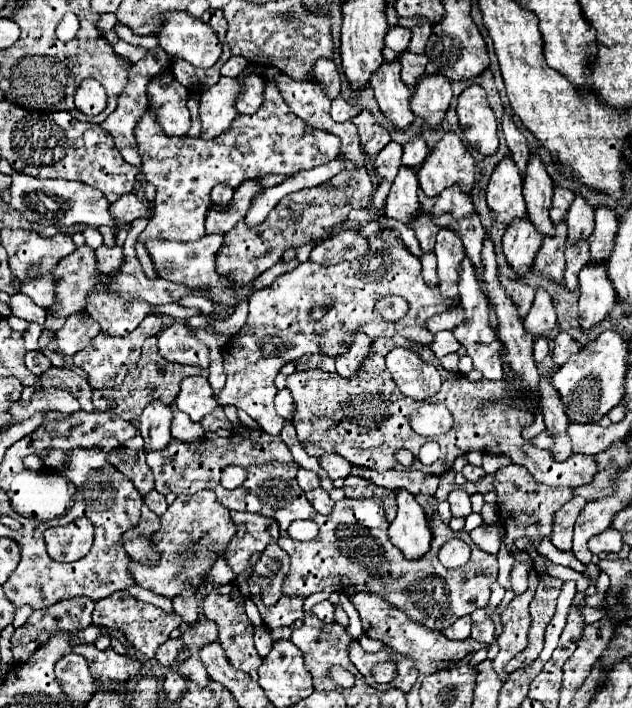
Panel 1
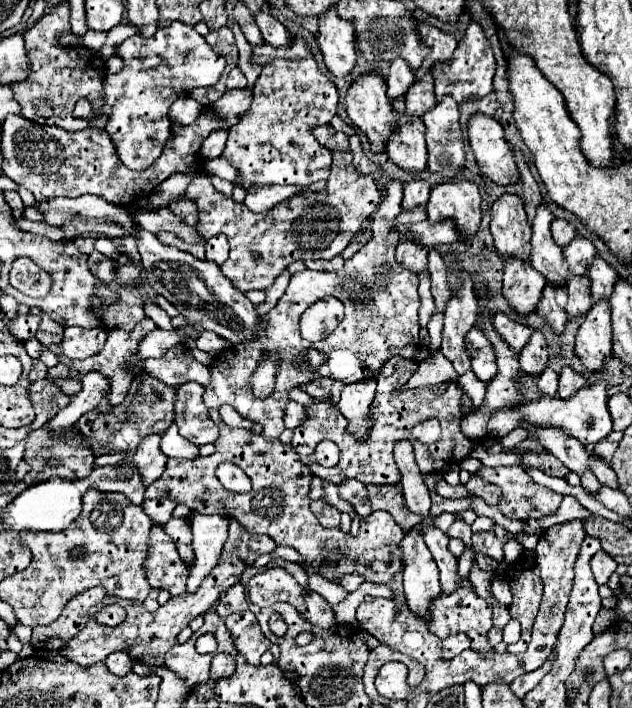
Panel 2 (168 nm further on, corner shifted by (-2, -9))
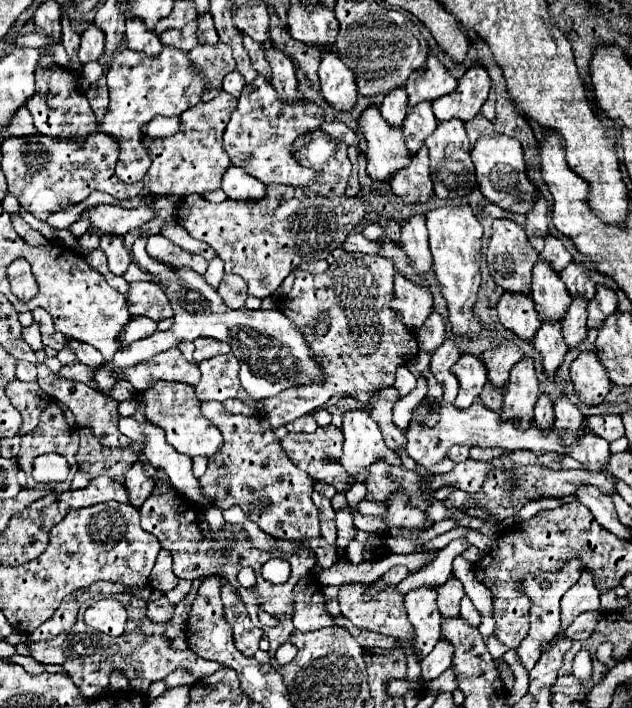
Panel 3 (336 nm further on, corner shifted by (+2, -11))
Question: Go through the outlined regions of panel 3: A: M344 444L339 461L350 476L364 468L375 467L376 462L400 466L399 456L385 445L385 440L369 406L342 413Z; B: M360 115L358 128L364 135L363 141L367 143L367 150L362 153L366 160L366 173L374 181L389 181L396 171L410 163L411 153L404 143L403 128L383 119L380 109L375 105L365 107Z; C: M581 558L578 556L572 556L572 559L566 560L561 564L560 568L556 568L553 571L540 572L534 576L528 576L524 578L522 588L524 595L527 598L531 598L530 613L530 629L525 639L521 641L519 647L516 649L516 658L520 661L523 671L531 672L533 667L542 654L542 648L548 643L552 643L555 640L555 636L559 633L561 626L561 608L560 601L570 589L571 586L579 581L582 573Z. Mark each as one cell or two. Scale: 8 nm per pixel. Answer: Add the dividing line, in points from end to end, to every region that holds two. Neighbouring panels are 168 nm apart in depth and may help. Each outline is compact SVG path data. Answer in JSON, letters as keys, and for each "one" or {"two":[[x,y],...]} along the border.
{"A":"one","B":"one","C":"one"}

